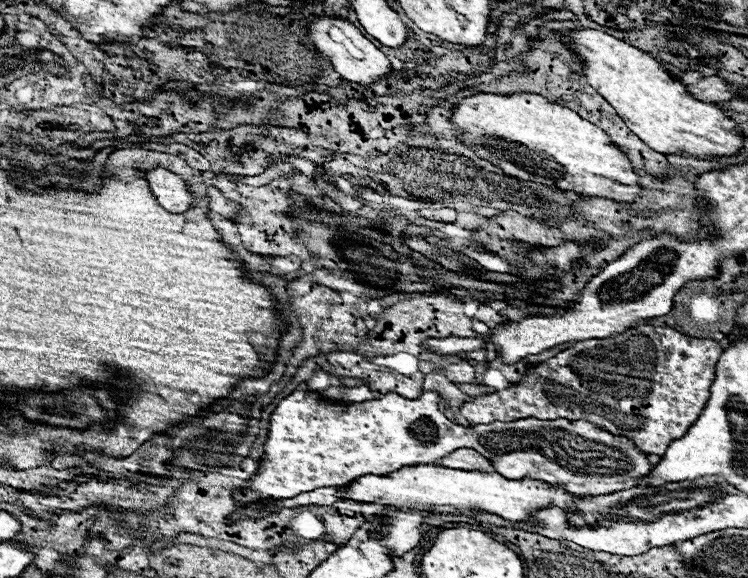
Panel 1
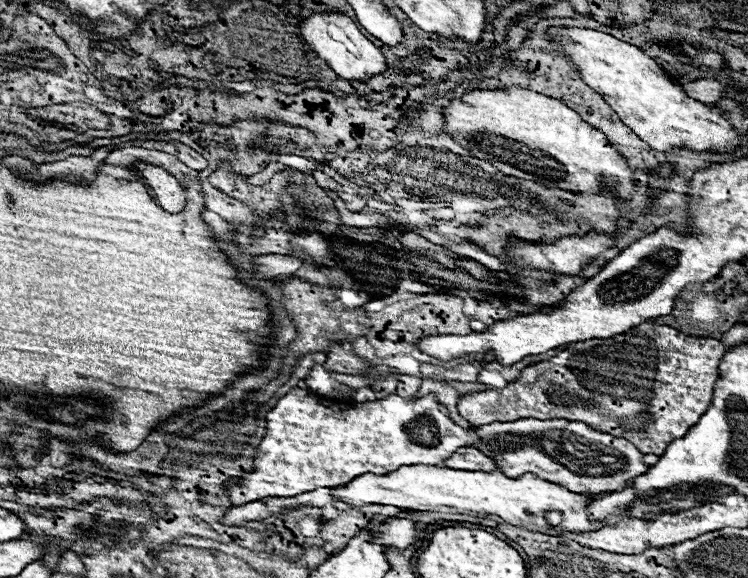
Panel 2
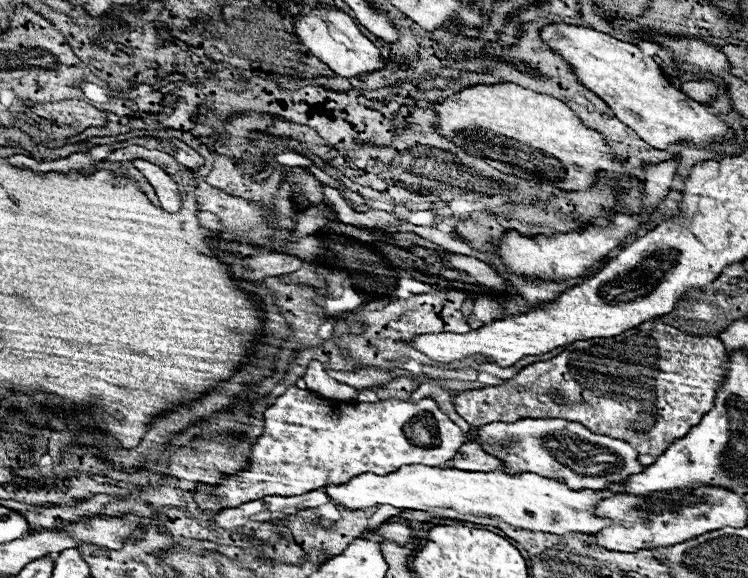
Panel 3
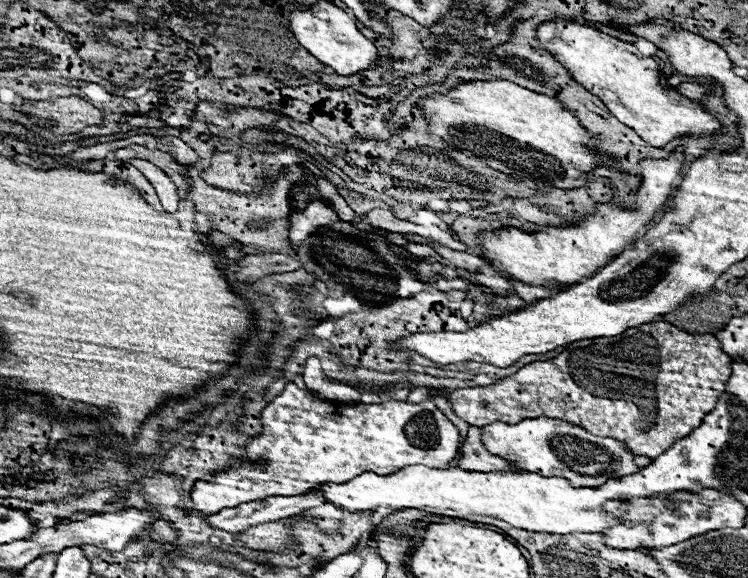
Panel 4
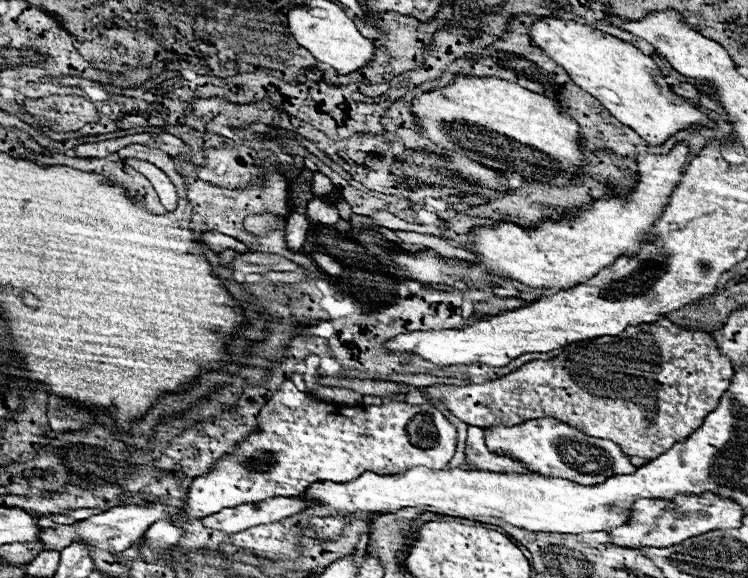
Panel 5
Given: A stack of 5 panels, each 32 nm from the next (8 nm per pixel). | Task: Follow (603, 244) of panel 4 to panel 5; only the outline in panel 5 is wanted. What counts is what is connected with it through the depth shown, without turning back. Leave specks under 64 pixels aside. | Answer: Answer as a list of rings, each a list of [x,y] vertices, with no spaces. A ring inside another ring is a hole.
[[[676,144],[668,156],[652,156],[652,154],[644,154],[638,158],[638,168],[640,168],[640,180],[636,184],[636,188],[628,194],[628,200],[624,198],[602,198],[592,202],[590,210],[582,210],[582,212],[574,212],[574,216],[564,216],[558,222],[542,222],[532,230],[526,230],[522,226],[510,224],[510,222],[500,222],[498,226],[488,226],[488,228],[476,228],[470,234],[472,240],[472,252],[478,256],[480,264],[478,266],[468,266],[468,264],[458,264],[452,260],[446,260],[438,254],[408,254],[408,252],[394,252],[394,266],[398,268],[396,274],[398,276],[408,276],[410,280],[420,282],[422,286],[432,286],[432,284],[454,284],[456,280],[462,280],[468,286],[486,290],[492,288],[488,282],[484,282],[484,278],[488,276],[486,272],[490,272],[488,278],[500,278],[500,280],[514,280],[520,282],[524,286],[532,286],[532,288],[546,288],[548,292],[558,292],[558,290],[568,290],[576,284],[582,284],[584,280],[594,278],[604,266],[610,266],[620,254],[628,254],[628,252],[636,252],[640,248],[642,242],[648,240],[650,228],[656,224],[656,220],[662,216],[668,198],[676,186],[676,182],[680,182],[682,178],[682,170],[684,164],[688,162],[688,146],[686,144]]]

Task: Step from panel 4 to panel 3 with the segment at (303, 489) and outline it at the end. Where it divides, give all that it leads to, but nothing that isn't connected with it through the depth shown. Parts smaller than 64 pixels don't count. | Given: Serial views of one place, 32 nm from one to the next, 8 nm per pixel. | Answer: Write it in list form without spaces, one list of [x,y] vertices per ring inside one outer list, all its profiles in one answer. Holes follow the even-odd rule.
[[[290,386],[286,390],[284,396],[280,396],[276,400],[274,406],[270,406],[264,412],[264,434],[258,438],[258,442],[252,446],[252,454],[250,454],[250,468],[242,470],[236,476],[226,476],[224,480],[220,480],[220,484],[214,488],[214,492],[210,492],[204,486],[196,488],[196,502],[200,508],[210,508],[210,510],[218,510],[218,508],[228,508],[228,506],[240,506],[244,502],[252,502],[256,498],[264,498],[264,496],[292,496],[292,494],[306,494],[310,490],[322,488],[322,486],[330,486],[330,484],[346,484],[350,478],[360,476],[364,472],[374,472],[374,474],[390,474],[394,470],[398,470],[404,464],[426,464],[426,466],[444,466],[448,462],[448,458],[452,458],[452,454],[456,454],[456,450],[466,444],[470,440],[470,434],[464,434],[444,412],[440,412],[438,404],[434,402],[434,398],[422,398],[420,402],[406,402],[400,398],[388,398],[388,400],[380,400],[380,402],[354,402],[354,404],[346,404],[346,402],[334,402],[334,400],[324,400],[320,396],[316,396],[310,390],[300,390],[296,386]]]

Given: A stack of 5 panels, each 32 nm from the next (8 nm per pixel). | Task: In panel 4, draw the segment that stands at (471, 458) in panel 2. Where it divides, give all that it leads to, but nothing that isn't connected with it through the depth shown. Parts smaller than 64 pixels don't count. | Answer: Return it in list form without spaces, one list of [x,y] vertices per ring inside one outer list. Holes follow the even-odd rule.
[[[470,426],[466,442],[460,450],[458,468],[462,470],[474,470],[474,472],[510,472],[510,462],[504,462],[504,458],[496,458],[494,454],[488,454],[484,450],[480,440],[480,428]]]

